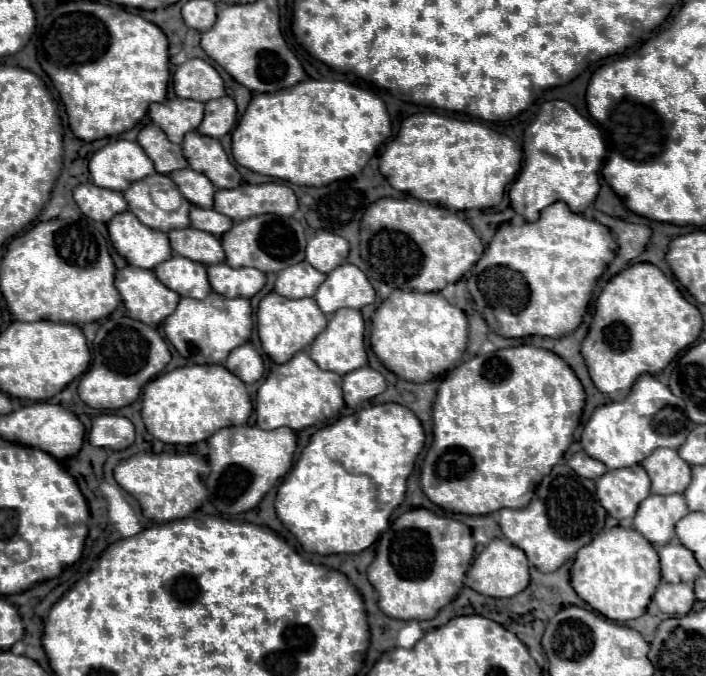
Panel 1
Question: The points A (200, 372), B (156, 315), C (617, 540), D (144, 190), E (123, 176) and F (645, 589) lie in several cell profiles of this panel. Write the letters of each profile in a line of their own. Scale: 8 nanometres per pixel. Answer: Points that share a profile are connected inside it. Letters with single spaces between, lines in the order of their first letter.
A
B
C F
D
E

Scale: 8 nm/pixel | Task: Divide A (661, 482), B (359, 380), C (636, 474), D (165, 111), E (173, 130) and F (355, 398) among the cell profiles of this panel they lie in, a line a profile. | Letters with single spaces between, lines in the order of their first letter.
A
B F
C
D E

